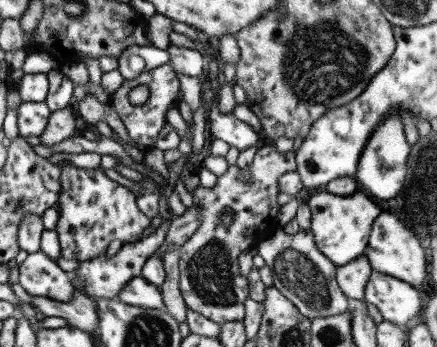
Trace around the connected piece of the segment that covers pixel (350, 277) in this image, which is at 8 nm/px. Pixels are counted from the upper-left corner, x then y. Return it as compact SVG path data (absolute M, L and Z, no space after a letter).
M361 255L348 264L336 268L335 279L339 289L347 300L363 300L364 287L371 273L367 256Z

